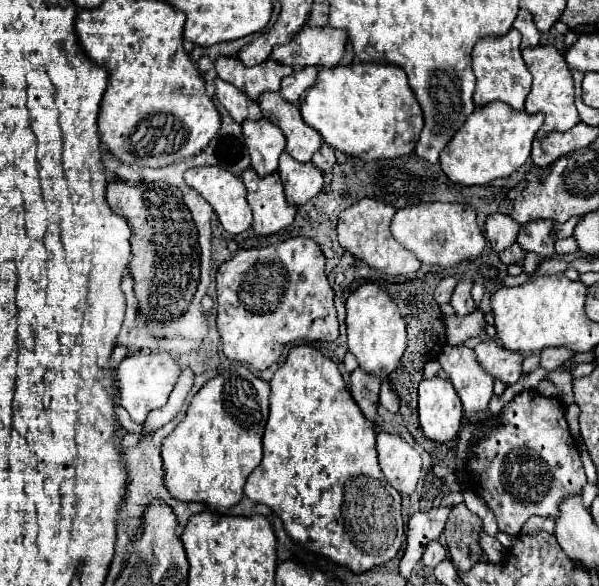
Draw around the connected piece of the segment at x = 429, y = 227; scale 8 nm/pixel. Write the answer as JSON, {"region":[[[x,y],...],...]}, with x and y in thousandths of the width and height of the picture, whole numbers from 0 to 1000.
{"region":[[[705,345],[691,352],[668,355],[651,382],[654,403],[684,430],[691,430],[705,451],[751,457],[771,444],[795,440],[805,433],[811,410],[795,379],[795,358],[781,348],[738,348],[738,345]]]}

